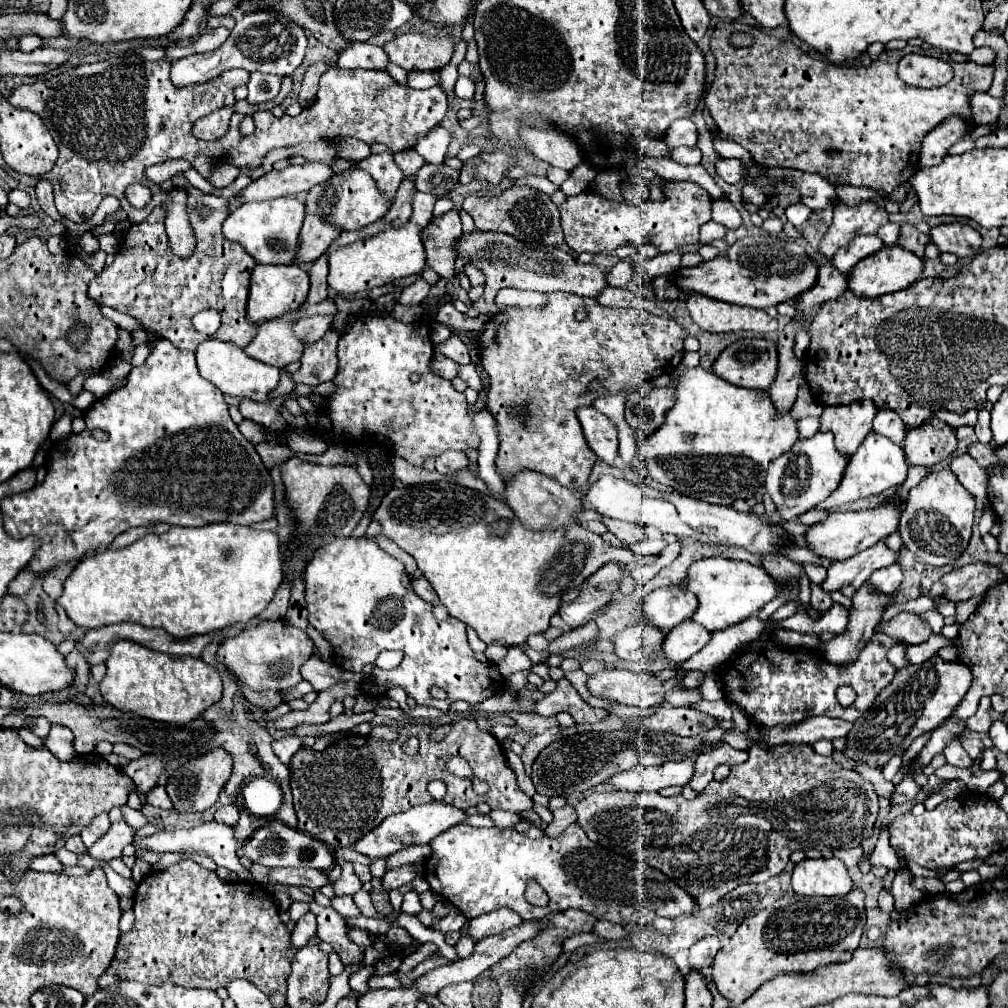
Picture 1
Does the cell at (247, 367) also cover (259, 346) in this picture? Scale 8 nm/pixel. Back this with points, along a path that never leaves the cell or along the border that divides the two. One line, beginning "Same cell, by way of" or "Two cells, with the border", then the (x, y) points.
Two cells, with the border (244, 348), (244, 351), (250, 357), (260, 360), (262, 361), (262, 363), (267, 363), (268, 365), (279, 367), (281, 370)

